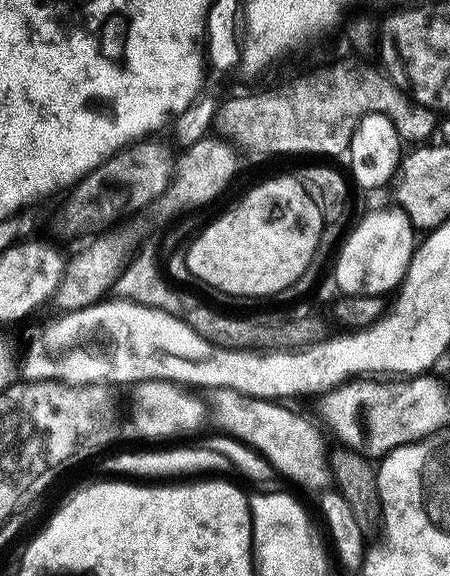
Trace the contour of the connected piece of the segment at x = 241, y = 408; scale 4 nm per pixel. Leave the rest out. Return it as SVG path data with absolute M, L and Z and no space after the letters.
M217 388L211 393L211 409L223 431L246 445L251 446L269 461L277 473L289 476L304 488L324 490L329 487L330 473L326 448L320 445L320 432L308 420L303 420L288 406L270 400L258 400L244 396L229 388Z

